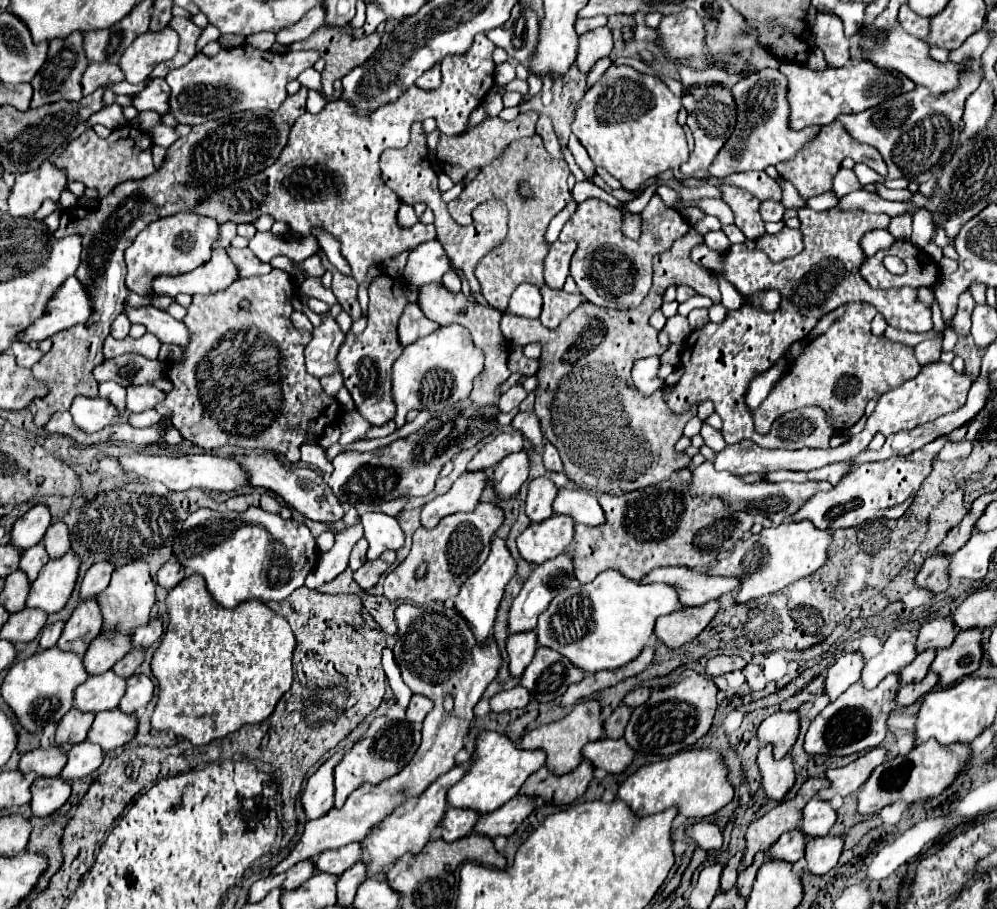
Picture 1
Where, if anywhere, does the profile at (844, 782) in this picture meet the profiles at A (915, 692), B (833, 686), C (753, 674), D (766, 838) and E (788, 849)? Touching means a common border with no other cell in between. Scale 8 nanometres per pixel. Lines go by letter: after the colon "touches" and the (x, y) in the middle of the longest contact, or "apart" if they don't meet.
A: apart
B: apart
C: apart
D: touches (825, 786)
E: apart

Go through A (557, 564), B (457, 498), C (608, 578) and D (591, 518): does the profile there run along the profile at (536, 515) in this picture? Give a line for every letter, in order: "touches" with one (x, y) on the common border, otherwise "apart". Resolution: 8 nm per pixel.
A: apart
B: apart
C: apart
D: touches (553, 501)

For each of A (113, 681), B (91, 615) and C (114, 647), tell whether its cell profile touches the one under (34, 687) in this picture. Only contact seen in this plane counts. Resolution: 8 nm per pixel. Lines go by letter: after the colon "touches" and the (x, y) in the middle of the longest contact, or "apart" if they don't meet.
A: touches (75, 688)
B: touches (69, 651)
C: touches (84, 666)

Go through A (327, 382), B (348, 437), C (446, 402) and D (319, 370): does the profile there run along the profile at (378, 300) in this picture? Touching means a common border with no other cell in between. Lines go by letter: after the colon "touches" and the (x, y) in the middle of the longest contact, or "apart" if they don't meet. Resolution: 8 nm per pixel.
A: touches (342, 378)
B: touches (362, 417)
C: touches (392, 384)
D: touches (337, 352)

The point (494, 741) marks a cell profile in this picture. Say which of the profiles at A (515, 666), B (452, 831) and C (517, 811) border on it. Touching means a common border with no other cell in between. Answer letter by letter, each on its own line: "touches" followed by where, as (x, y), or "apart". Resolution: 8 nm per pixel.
A: apart
B: touches (465, 809)
C: touches (500, 805)

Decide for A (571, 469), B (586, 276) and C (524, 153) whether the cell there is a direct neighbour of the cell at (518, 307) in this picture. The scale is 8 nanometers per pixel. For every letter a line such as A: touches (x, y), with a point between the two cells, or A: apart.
A: touches (520, 315)
B: apart
C: touches (517, 287)

